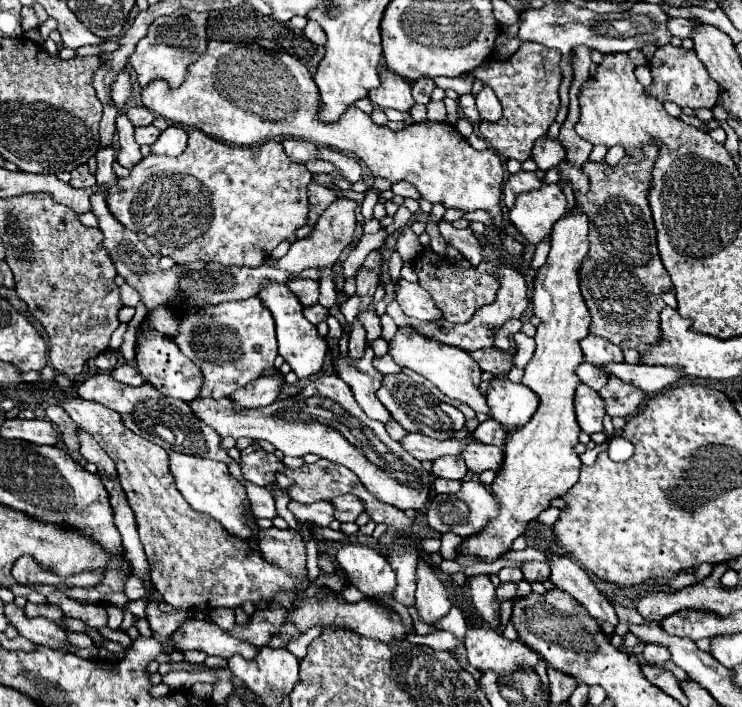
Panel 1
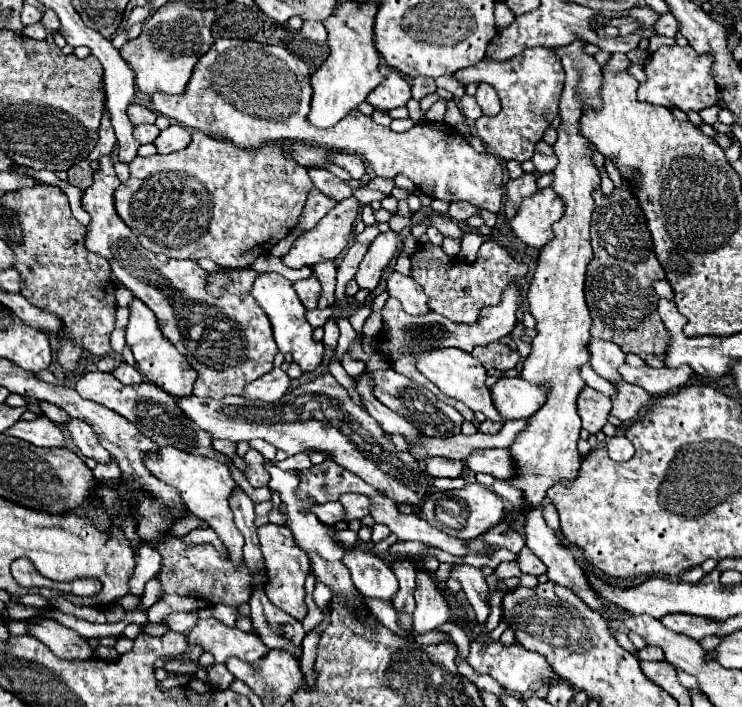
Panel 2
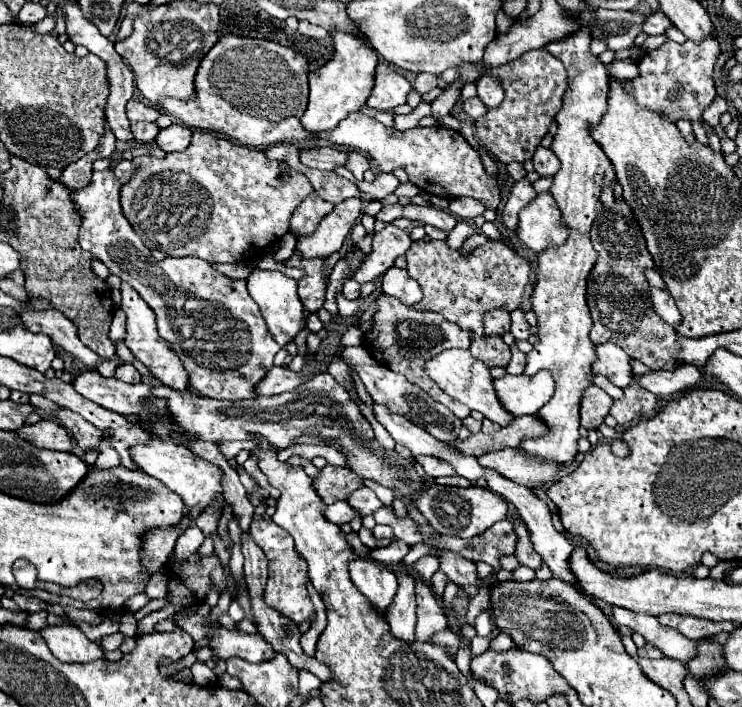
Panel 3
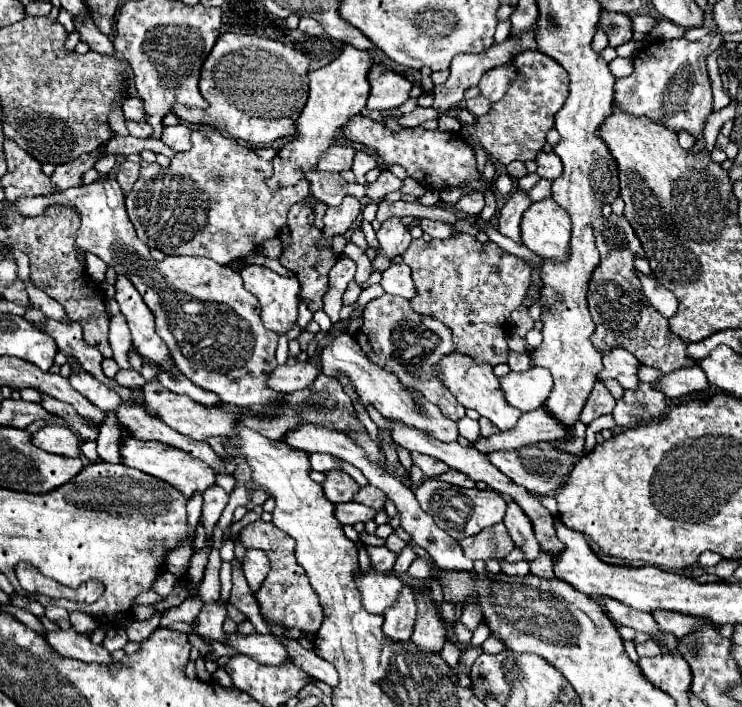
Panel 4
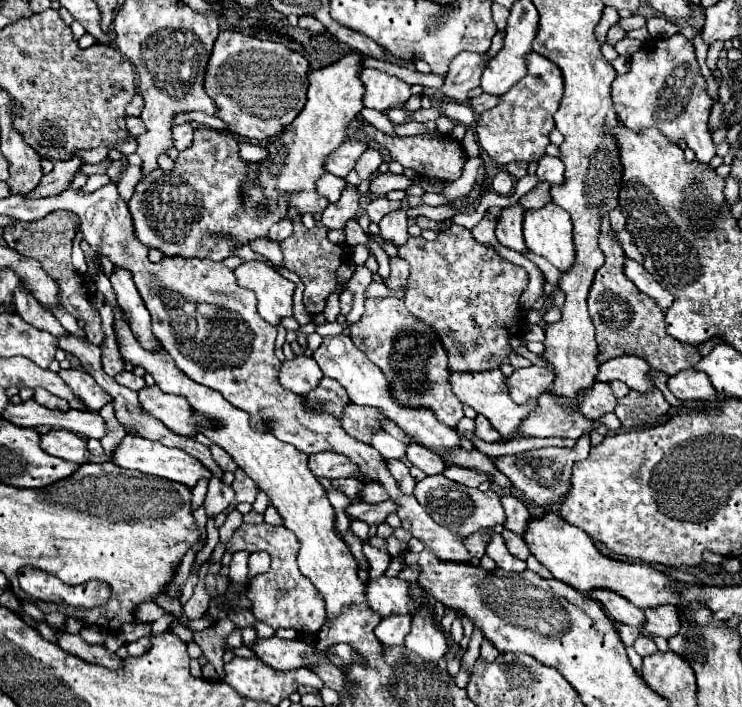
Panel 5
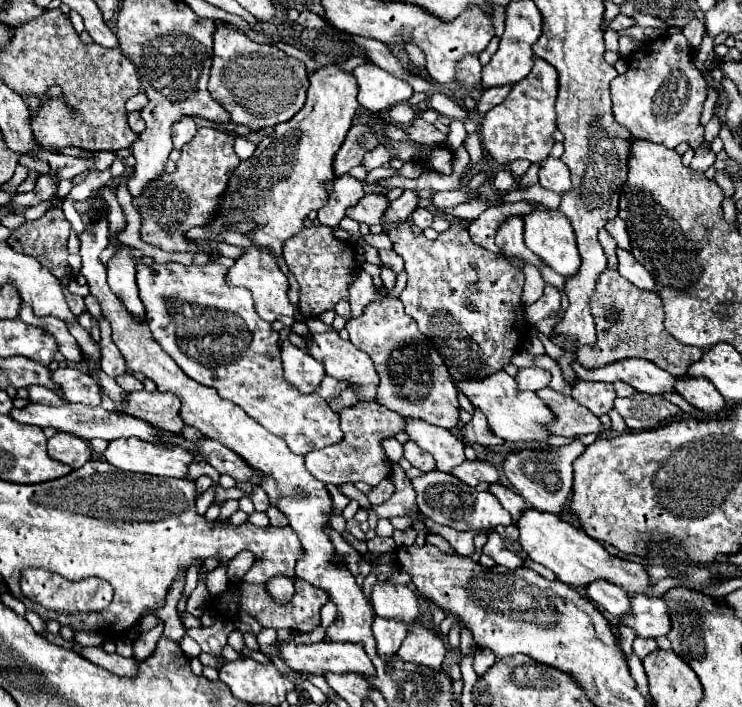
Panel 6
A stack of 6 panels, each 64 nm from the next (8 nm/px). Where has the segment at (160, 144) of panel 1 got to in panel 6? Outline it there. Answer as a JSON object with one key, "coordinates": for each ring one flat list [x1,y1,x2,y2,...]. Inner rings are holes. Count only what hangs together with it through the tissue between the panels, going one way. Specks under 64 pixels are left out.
{"coordinates":[[184,116,180,122,176,122,176,126,172,126,172,140,174,140,174,148,182,150,184,144,188,144,196,134,196,124,192,116]]}

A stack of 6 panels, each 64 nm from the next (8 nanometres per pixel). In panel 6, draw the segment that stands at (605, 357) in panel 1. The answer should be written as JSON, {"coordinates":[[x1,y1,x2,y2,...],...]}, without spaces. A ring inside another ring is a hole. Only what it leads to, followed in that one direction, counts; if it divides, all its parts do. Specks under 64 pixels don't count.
{"coordinates":[[624,358,596,370,584,370,582,366,576,364,576,372,580,374,582,380,598,380,598,382,622,380,630,384,636,392,660,394,660,396,664,392,674,392,672,382,676,382,672,374,660,370,654,362,644,358]]}

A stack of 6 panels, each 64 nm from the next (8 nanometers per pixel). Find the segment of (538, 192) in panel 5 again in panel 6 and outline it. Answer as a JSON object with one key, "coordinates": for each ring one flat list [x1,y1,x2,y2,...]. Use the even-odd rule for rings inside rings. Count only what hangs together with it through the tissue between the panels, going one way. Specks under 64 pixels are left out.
{"coordinates":[[520,200,520,202,514,202,514,204,502,204,502,206,500,204,490,206,472,222,468,232,470,232,470,236,476,244,480,244,482,248,486,248,490,252,496,252,498,246,492,240,494,240,498,226,502,224,502,220,508,218,510,214,522,214,524,216,534,208,536,208,536,202,530,202,530,200]]}

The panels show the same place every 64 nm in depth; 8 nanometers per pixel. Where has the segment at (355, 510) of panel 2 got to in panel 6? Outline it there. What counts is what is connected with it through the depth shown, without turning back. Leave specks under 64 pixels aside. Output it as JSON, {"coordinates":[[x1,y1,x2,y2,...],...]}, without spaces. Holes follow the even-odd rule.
{"coordinates":[[386,478,378,486,372,486,366,496,368,496,370,504,380,504,380,502,386,502,392,494,394,494,394,482,390,478]]}

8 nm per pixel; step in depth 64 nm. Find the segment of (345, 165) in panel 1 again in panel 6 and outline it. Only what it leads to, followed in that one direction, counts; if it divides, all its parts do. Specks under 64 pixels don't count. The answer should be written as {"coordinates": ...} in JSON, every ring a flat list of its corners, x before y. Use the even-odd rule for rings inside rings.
{"coordinates":[[376,146,374,150,370,150,370,152,366,152,364,154,364,158,362,158,362,166,370,172,370,170,374,170,374,168,378,168,378,166,384,166,384,164,388,164,390,162,390,150,386,148,386,146]]}

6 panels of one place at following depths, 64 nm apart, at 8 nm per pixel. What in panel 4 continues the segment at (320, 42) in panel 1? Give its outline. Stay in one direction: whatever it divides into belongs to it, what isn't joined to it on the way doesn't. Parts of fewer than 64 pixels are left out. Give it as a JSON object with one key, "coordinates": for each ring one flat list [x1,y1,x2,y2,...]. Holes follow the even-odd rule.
{"coordinates":[[300,18,298,30,302,30,308,36,322,36,322,32,324,32,322,26,316,20,312,20,312,18]]}

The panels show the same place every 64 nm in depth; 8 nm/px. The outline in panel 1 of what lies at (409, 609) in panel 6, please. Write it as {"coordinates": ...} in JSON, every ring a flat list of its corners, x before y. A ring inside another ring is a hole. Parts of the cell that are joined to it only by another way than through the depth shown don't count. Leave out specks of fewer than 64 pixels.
{"coordinates":[[344,544,336,552,336,560,350,584,366,598,394,592,396,574,380,550,362,544]]}

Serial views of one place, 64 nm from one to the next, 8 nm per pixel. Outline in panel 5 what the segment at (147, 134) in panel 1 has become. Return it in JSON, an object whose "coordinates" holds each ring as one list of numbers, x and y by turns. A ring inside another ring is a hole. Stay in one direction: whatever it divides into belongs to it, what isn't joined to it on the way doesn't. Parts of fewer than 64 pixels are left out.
{"coordinates":[[128,116,128,118,126,118,126,128,128,128,128,132,130,132,134,138,146,132,146,126,144,126,142,118,132,118,132,116]]}

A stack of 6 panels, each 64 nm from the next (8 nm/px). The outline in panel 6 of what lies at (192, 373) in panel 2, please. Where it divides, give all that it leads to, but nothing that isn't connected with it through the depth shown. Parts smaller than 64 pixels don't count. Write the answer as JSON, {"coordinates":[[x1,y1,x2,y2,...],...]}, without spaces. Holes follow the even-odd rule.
{"coordinates":[[128,246,116,254,108,264,108,284,112,292,120,298,120,302,126,306,126,310,138,320,144,322,144,304,138,298,136,290,136,268,132,266,132,258,128,258]]}

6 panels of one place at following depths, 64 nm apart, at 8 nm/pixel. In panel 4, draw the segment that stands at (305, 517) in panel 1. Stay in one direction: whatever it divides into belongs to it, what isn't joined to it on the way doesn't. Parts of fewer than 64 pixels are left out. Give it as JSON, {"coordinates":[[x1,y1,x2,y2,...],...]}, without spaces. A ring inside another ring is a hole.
{"coordinates":[[346,502,346,504,334,506,334,516,340,524,356,524,356,522,374,520,376,510,368,510,366,506,358,506,358,502]]}

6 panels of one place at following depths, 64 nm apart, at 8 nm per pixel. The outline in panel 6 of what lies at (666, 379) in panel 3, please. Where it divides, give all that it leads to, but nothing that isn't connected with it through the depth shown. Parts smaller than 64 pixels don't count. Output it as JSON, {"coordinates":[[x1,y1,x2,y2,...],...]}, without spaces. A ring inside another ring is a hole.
{"coordinates":[[682,376,678,378,678,382,674,384,674,390,692,406,696,406,702,412,708,414,720,414,726,406,724,398,720,396,720,392,712,386,712,382,708,382,708,378,694,378,694,376]]}

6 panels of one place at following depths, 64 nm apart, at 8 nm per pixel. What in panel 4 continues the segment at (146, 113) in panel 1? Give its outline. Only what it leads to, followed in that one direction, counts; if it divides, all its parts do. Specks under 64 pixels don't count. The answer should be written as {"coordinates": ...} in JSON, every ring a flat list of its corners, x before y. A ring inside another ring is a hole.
{"coordinates":[[128,98,126,102,124,102,124,116,128,118,128,120,134,120,134,122,144,122,148,116,146,116,146,110,144,110,144,104,140,102,140,98]]}

